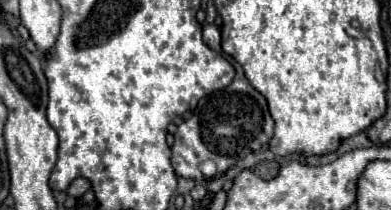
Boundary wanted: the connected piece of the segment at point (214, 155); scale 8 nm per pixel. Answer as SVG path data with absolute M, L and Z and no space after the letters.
M231 60L231 64L235 68L233 84L221 92L203 98L197 104L193 116L183 120L175 132L175 142L171 146L171 164L177 176L201 182L203 174L199 170L199 162L207 158L215 160L219 174L223 174L241 158L265 146L273 136L273 118L269 114L267 100L249 84L249 80L245 80L243 68L235 60Z

